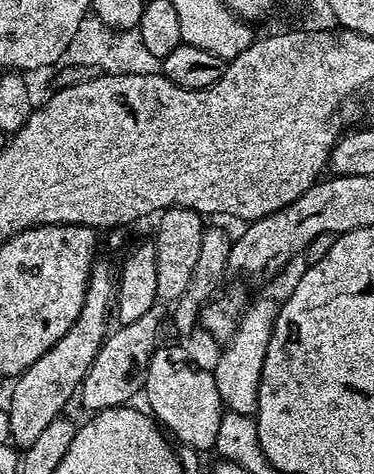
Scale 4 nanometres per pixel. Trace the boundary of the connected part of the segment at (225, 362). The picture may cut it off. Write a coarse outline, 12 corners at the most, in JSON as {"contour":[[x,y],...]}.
{"contour":[[278,300],[250,302],[213,365],[228,410],[255,412]]}

